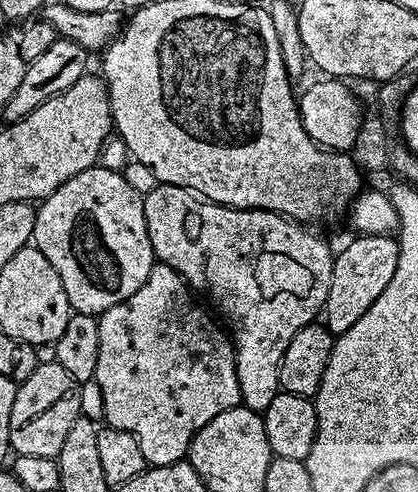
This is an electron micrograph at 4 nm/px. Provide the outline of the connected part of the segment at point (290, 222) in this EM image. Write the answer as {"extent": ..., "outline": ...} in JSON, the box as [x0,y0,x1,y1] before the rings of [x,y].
{"extent":[144,184,334,414],"outline":[[[154,184],[154,189],[144,194],[145,218],[147,219],[147,235],[151,239],[154,258],[160,264],[171,267],[184,281],[189,284],[190,289],[209,293],[209,297],[221,308],[223,316],[229,320],[228,328],[231,330],[233,350],[237,352],[237,374],[239,375],[239,389],[241,391],[241,404],[251,411],[264,414],[267,407],[271,407],[271,399],[281,389],[279,383],[279,371],[281,360],[287,351],[287,343],[295,339],[295,335],[303,327],[314,324],[319,314],[324,310],[327,291],[331,287],[331,271],[333,270],[334,250],[329,250],[329,245],[317,233],[312,233],[312,228],[306,227],[302,222],[293,220],[292,217],[285,217],[281,213],[272,213],[266,209],[232,209],[229,205],[214,205],[212,201],[202,199],[194,195],[188,189],[181,189],[177,185]]]}

